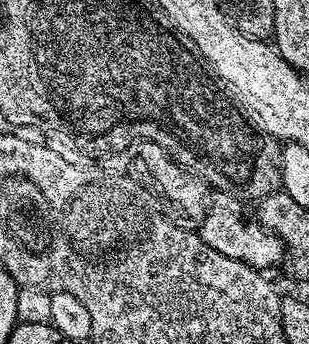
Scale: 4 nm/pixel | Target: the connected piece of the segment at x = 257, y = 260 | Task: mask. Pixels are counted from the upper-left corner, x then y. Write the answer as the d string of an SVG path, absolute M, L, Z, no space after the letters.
M216 193L211 196L208 204L208 212L204 220L198 224L200 239L210 249L218 249L226 257L234 257L246 265L255 267L257 271L264 273L267 267L276 267L285 262L284 242L272 231L268 231L255 214L248 211L249 204L238 195Z

